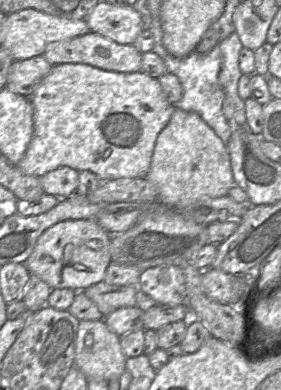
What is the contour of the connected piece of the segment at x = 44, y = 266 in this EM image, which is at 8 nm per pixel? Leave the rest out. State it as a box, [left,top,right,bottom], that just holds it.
[25,219,111,292]

